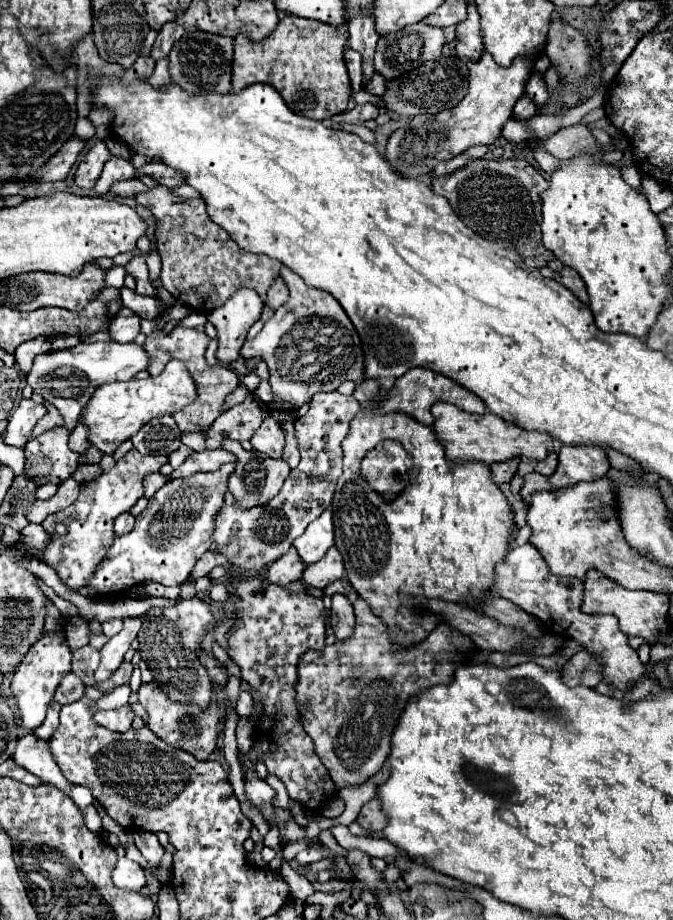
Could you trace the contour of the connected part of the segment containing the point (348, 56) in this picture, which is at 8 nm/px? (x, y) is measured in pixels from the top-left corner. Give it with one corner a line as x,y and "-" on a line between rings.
347,48
345,50
345,66
347,66
347,72
349,72
349,78
351,78
351,86
353,86
353,92
359,92
363,86
361,86
361,54

